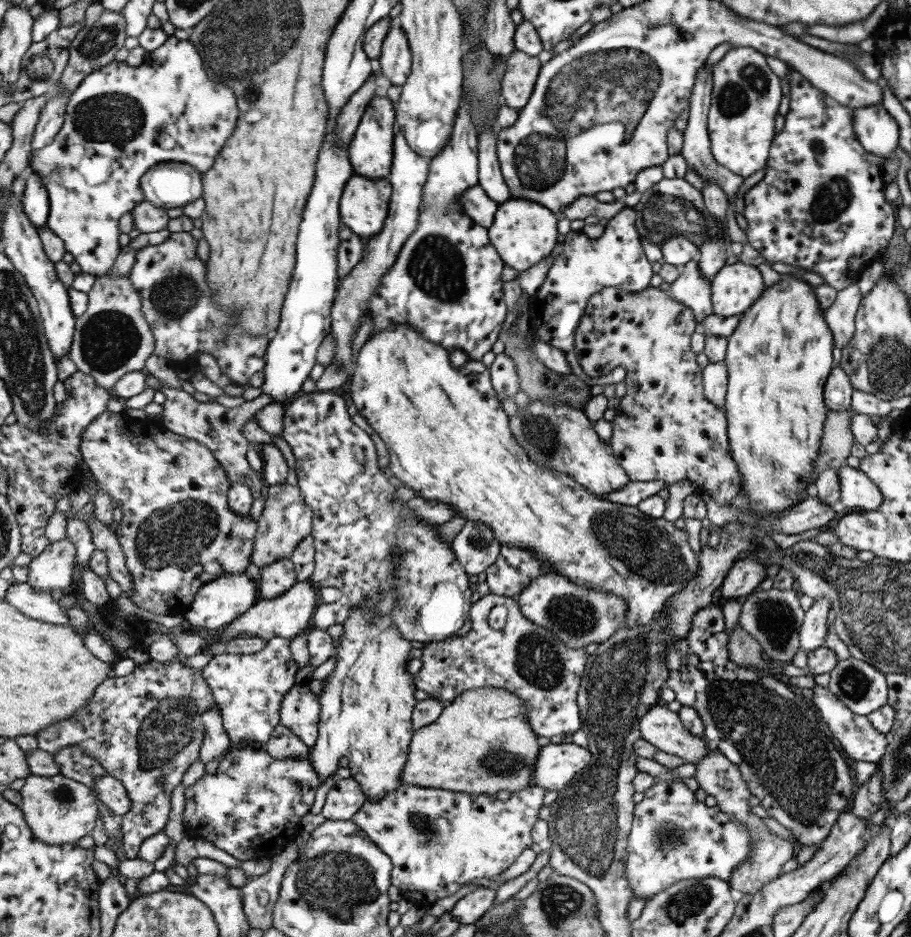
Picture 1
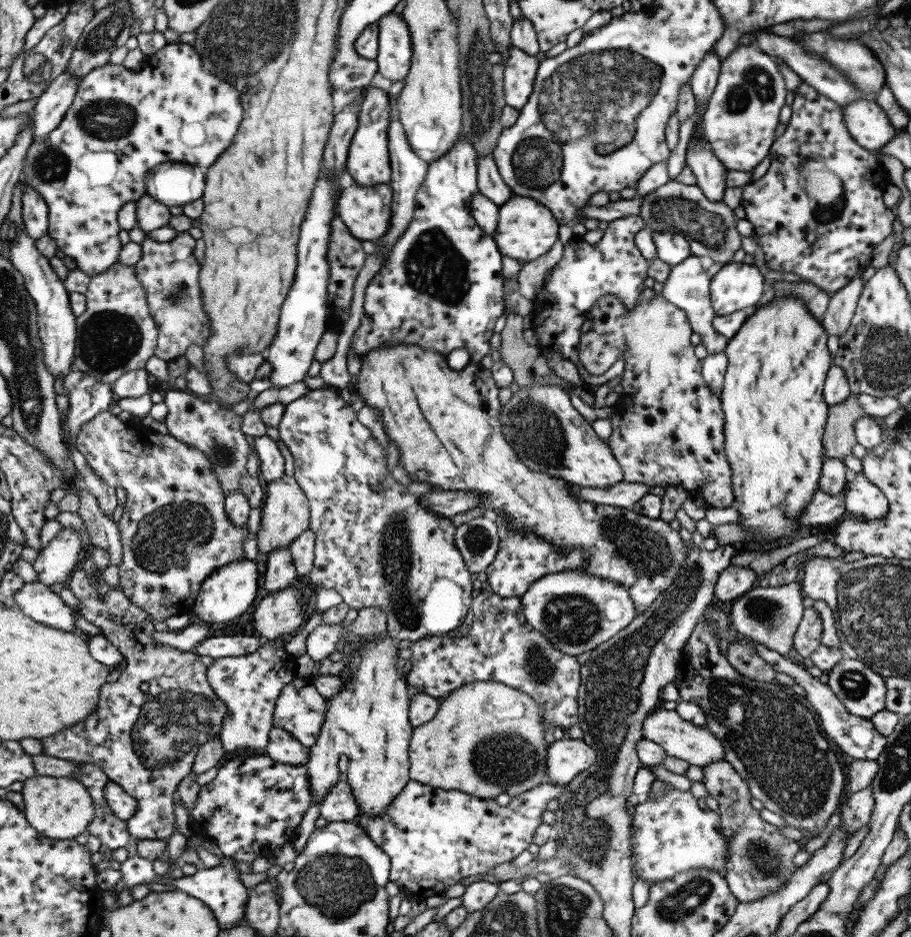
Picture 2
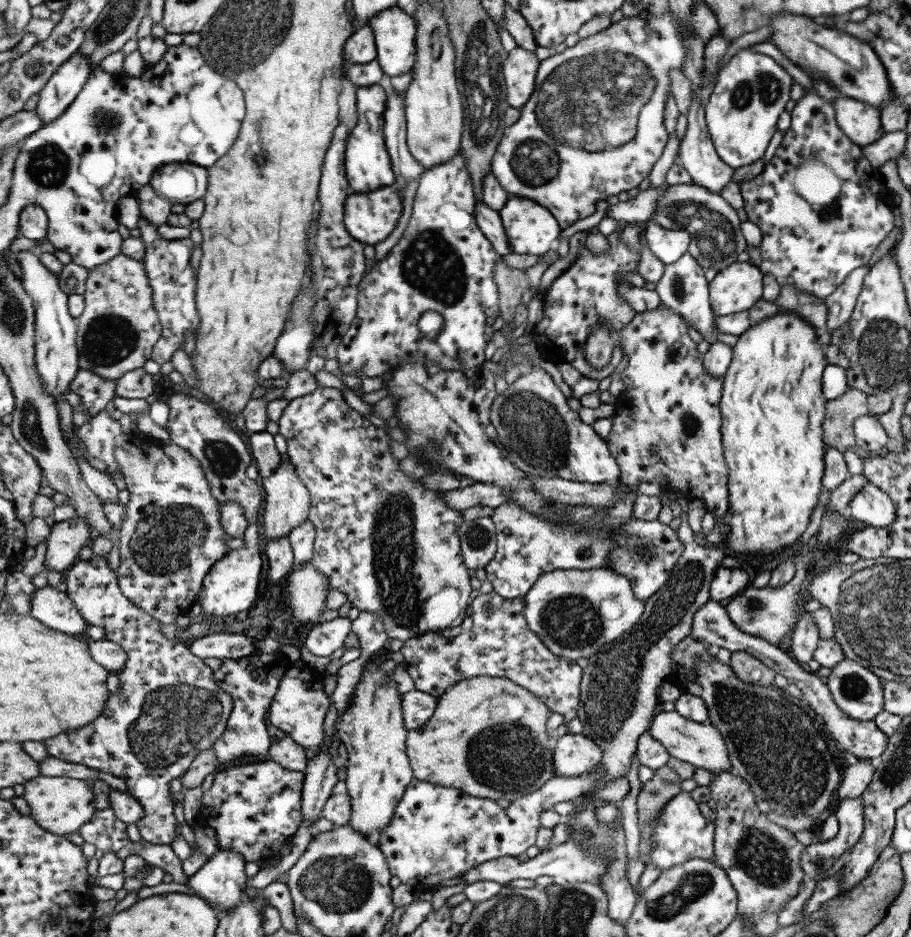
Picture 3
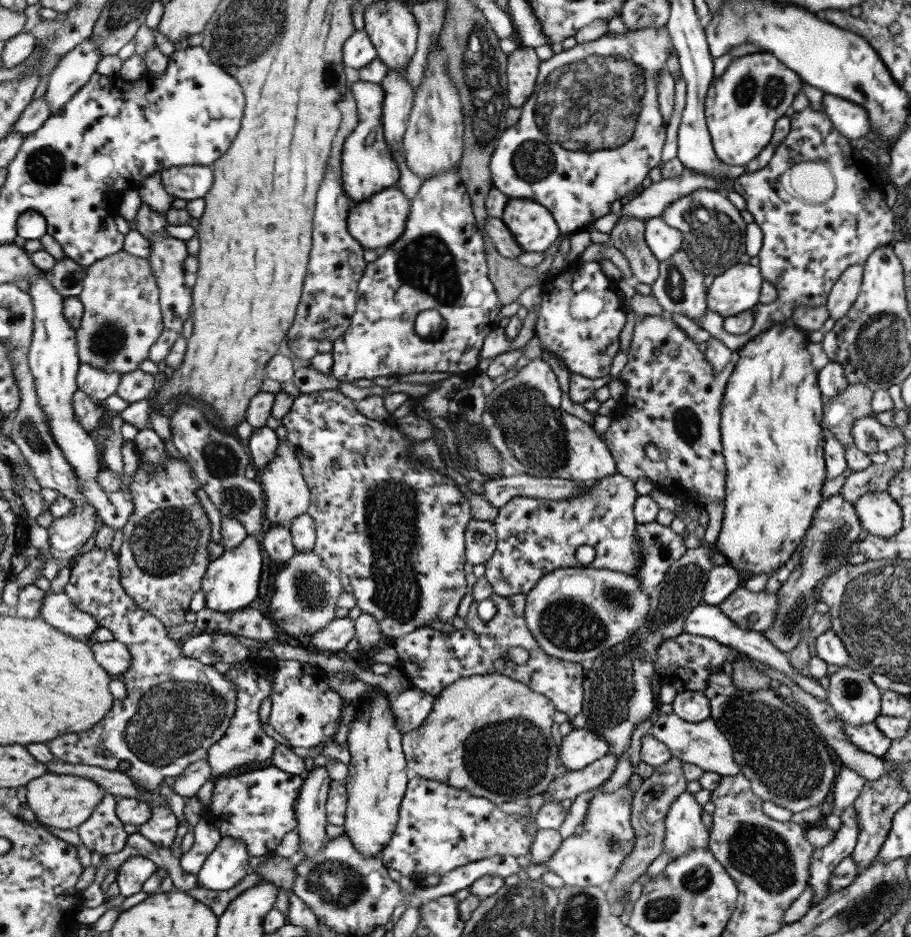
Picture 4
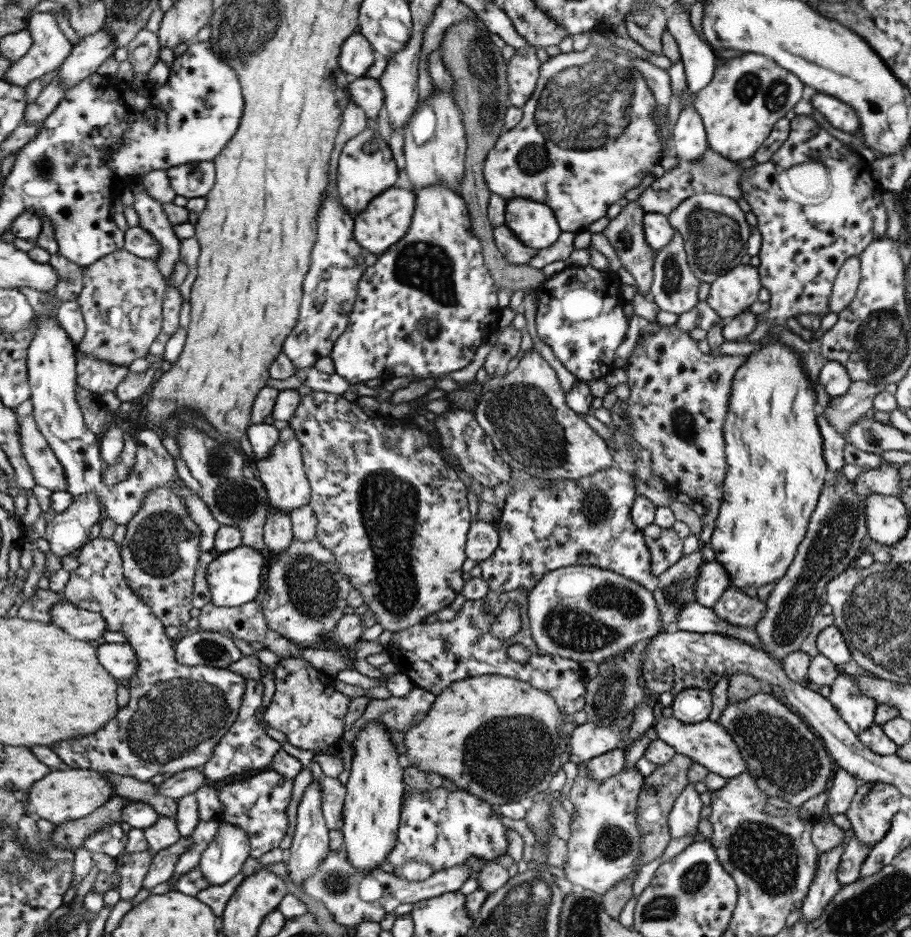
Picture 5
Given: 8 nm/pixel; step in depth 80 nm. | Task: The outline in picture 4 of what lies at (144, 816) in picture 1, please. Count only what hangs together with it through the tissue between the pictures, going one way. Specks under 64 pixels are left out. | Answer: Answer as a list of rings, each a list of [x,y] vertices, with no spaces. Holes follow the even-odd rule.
[[[95,544],[90,551],[77,556],[75,565],[70,568],[70,579],[65,586],[64,592],[72,598],[72,601],[76,603],[81,610],[95,615],[95,618],[100,622],[100,626],[107,628],[113,634],[115,639],[126,644],[132,652],[133,660],[131,666],[122,676],[124,685],[126,686],[126,696],[123,700],[116,700],[111,713],[109,713],[99,725],[93,727],[92,730],[71,734],[69,738],[67,738],[67,736],[57,738],[52,742],[49,742],[48,745],[55,758],[61,762],[85,764],[88,766],[97,766],[113,772],[123,772],[123,774],[130,776],[142,791],[158,793],[161,782],[165,781],[167,776],[177,778],[179,775],[184,774],[189,769],[189,766],[192,766],[195,762],[208,759],[208,753],[209,750],[212,749],[212,746],[215,745],[216,742],[221,741],[221,738],[225,737],[229,727],[231,727],[231,722],[233,721],[233,717],[235,717],[237,710],[237,688],[235,688],[235,683],[231,679],[228,679],[228,676],[225,673],[217,672],[217,668],[207,665],[197,658],[185,656],[182,646],[179,646],[177,641],[167,636],[168,627],[164,625],[164,622],[161,622],[161,619],[157,618],[157,615],[154,615],[151,611],[146,611],[143,607],[139,606],[138,602],[125,590],[124,584],[121,582],[123,572],[119,557],[118,554],[113,552],[113,548],[109,547],[108,549],[104,549],[103,547],[97,547]],[[152,806],[153,816],[149,823],[137,828],[149,841],[165,848],[173,846],[177,840],[179,818],[173,814],[169,806]]]

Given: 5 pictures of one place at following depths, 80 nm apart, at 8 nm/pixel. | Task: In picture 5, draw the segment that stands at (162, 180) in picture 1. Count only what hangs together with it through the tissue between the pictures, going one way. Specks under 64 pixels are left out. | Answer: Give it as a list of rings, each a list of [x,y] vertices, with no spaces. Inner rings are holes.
[[[214,161],[187,163],[167,170],[171,184],[178,195],[188,199],[206,197],[216,183],[216,164]],[[191,170],[201,173],[199,181],[191,178]]]

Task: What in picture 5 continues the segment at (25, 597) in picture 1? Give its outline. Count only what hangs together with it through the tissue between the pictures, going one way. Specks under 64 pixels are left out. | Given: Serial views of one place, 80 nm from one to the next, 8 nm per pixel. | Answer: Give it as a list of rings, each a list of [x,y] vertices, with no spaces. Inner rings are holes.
[[[65,596],[51,609],[53,624],[66,630],[77,640],[100,643],[107,632],[107,619],[98,612],[82,609]]]

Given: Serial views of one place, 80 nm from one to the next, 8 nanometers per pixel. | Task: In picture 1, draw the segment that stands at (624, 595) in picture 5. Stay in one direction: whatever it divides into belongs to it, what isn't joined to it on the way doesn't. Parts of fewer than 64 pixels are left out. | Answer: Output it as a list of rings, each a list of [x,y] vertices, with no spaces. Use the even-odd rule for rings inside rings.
[[[551,572],[531,580],[515,599],[520,613],[529,622],[546,628],[569,648],[584,648],[593,642],[602,643],[624,626],[626,604],[621,597],[590,589]]]

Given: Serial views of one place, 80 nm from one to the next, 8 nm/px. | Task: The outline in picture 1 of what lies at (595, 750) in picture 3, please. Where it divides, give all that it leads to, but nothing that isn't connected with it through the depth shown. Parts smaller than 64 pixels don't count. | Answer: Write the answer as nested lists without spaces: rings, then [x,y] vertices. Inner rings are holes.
[[[568,739],[557,744],[548,743],[539,748],[537,759],[533,763],[533,778],[530,784],[544,788],[545,791],[558,791],[590,761],[591,754]]]

